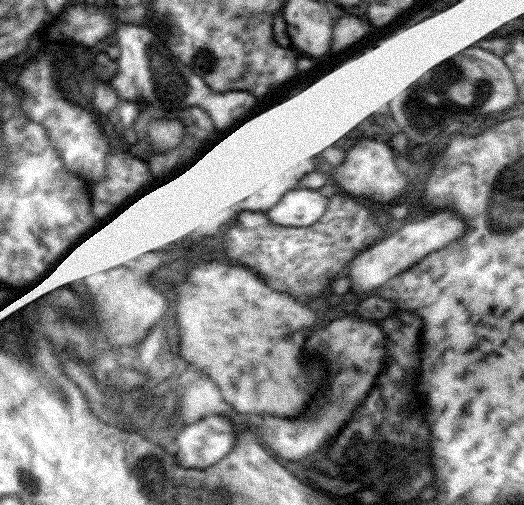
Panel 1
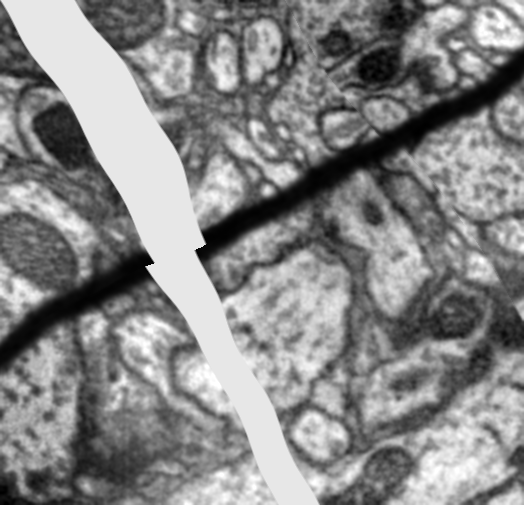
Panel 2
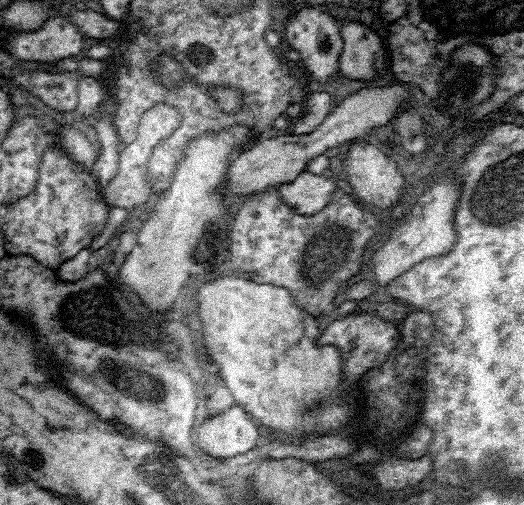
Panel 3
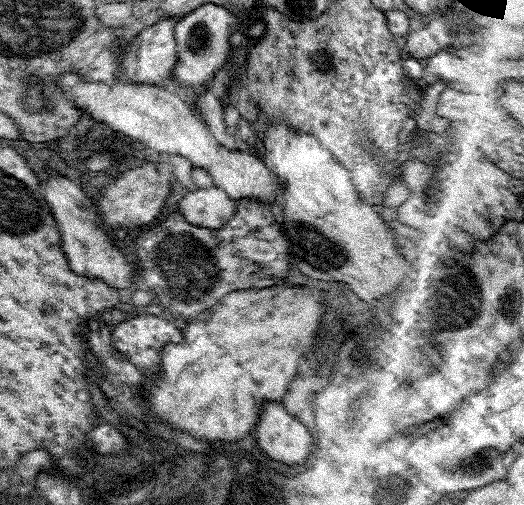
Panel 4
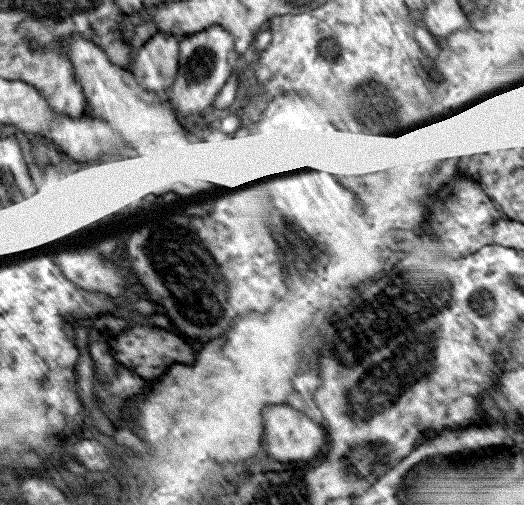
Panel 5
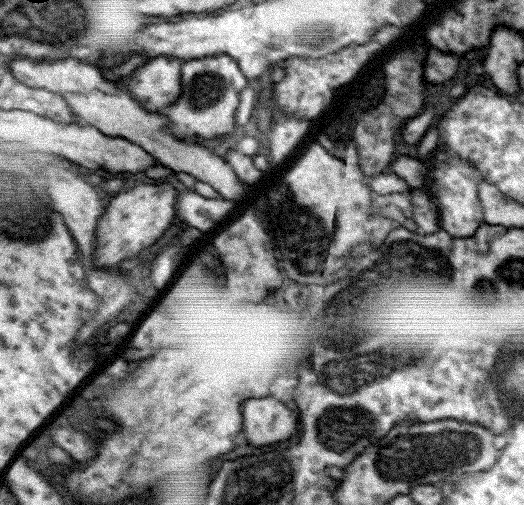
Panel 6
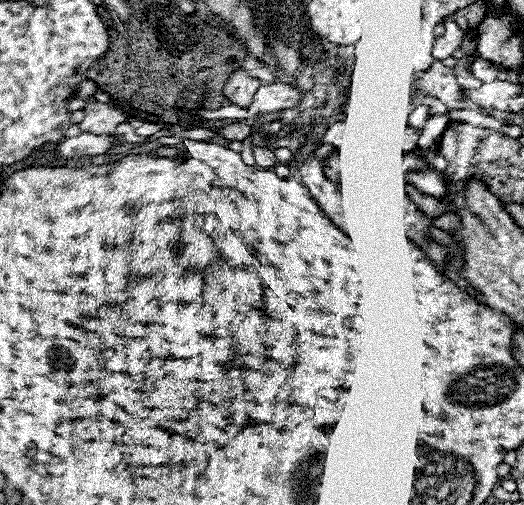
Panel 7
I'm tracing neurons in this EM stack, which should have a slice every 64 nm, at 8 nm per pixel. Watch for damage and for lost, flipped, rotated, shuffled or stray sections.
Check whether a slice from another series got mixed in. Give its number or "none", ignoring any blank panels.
7

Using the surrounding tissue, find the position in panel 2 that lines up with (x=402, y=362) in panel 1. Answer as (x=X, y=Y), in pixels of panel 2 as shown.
(x=104, y=355)

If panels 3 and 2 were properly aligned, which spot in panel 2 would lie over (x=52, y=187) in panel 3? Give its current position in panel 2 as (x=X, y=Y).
(x=472, y=130)

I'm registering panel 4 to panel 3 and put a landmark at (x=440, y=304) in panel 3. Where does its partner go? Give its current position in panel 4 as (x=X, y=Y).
(x=79, y=313)

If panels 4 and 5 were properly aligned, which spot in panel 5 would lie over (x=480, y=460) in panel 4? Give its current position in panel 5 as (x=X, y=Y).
(x=500, y=457)

